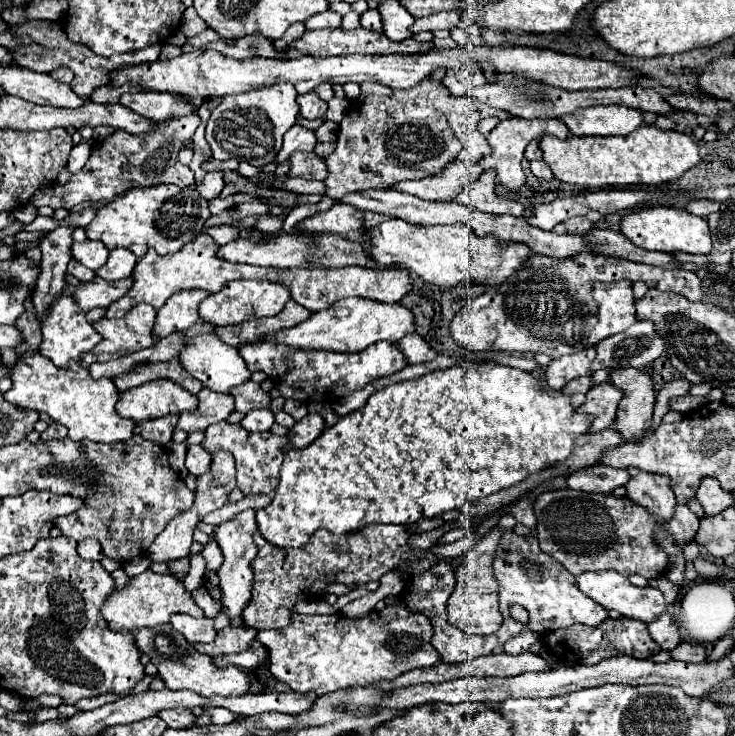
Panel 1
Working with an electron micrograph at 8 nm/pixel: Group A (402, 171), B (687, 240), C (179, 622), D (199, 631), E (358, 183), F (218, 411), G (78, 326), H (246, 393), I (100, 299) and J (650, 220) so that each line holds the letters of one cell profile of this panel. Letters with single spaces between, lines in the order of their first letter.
A E
B J
C D
F
G
H
I

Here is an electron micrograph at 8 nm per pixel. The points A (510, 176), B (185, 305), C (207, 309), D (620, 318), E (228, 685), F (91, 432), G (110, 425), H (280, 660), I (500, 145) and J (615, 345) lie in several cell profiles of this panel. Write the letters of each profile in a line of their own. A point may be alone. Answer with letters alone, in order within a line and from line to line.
A I
B
C
D
E
F G
H
J

